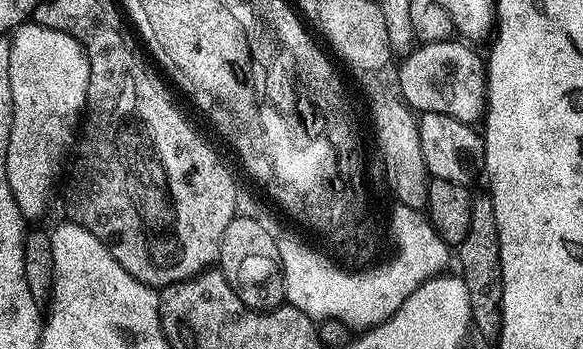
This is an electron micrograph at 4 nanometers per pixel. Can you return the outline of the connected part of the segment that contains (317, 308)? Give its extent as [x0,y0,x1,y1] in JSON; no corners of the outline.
[278,207,453,332]

